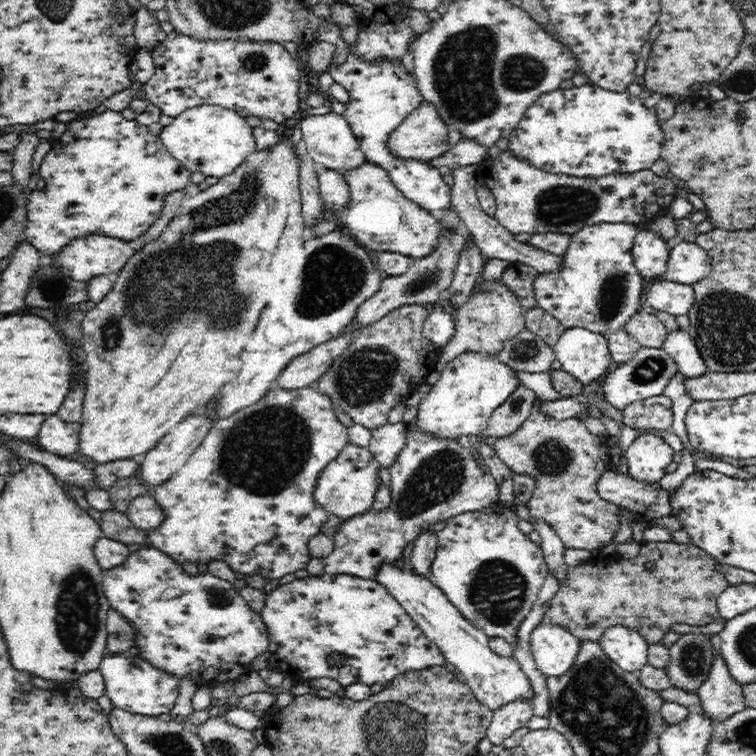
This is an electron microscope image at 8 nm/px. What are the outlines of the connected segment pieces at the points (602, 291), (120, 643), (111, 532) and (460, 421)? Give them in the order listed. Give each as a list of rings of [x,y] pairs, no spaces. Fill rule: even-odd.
[[[602,223],[585,226],[570,236],[566,253],[562,255],[561,269],[553,273],[538,273],[534,279],[537,306],[554,315],[564,328],[586,327],[602,334],[615,333],[624,329],[626,322],[638,313],[643,276],[634,268],[631,247],[638,234],[636,226],[626,223]]]
[[[116,609],[108,610],[106,626],[107,648],[110,652],[120,654],[136,646],[136,628]]]
[[[113,509],[101,511],[99,526],[105,538],[128,544],[145,544],[148,532],[132,525],[128,516]]]
[[[488,353],[459,354],[443,368],[440,379],[431,386],[429,393],[422,396],[417,420],[411,424],[412,431],[441,440],[483,435],[492,412],[521,385],[516,373]]]

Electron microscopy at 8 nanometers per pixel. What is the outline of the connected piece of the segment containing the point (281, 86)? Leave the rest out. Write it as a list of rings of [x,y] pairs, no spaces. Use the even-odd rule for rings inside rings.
[[[173,30],[167,34],[162,46],[151,53],[155,72],[142,88],[147,102],[158,106],[162,114],[173,119],[194,106],[214,104],[232,110],[244,119],[255,116],[260,121],[270,119],[284,123],[304,107],[303,100],[298,97],[300,72],[296,56],[292,56],[283,45],[276,42],[252,42],[244,39],[200,42]]]

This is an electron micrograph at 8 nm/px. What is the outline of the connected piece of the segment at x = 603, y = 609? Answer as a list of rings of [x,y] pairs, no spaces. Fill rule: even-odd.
[[[672,540],[644,542],[640,554],[631,559],[615,554],[613,559],[604,561],[596,556],[583,565],[567,565],[565,584],[548,603],[543,621],[565,627],[580,641],[592,639],[596,642],[610,626],[628,626],[640,631],[649,644],[661,644],[674,624],[705,626],[720,619],[717,599],[730,585],[720,568],[722,563],[694,543],[681,544]],[[648,562],[652,564],[652,569],[646,567]]]

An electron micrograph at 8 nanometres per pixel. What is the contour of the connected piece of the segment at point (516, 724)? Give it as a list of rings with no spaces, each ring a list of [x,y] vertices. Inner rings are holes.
[[[514,700],[492,711],[492,720],[487,728],[488,740],[494,746],[500,746],[510,738],[518,728],[525,726],[532,718],[533,705],[530,700]]]

